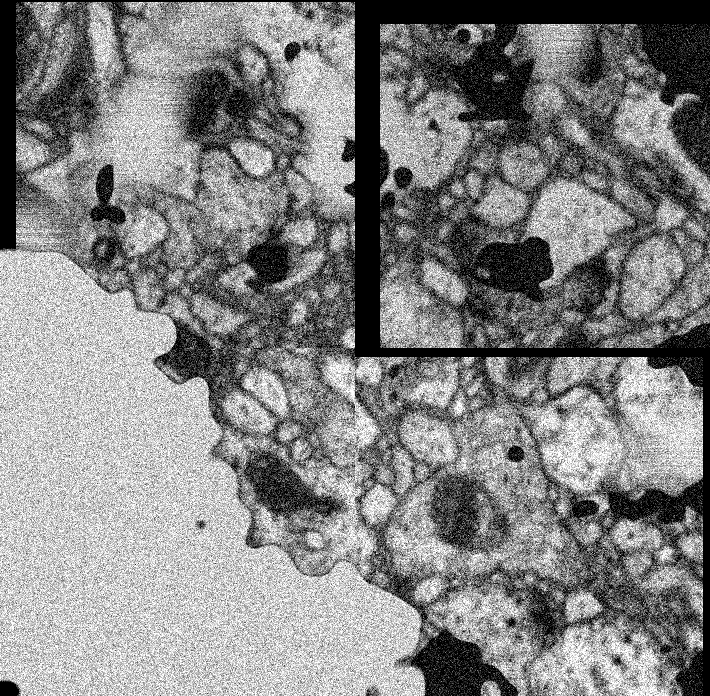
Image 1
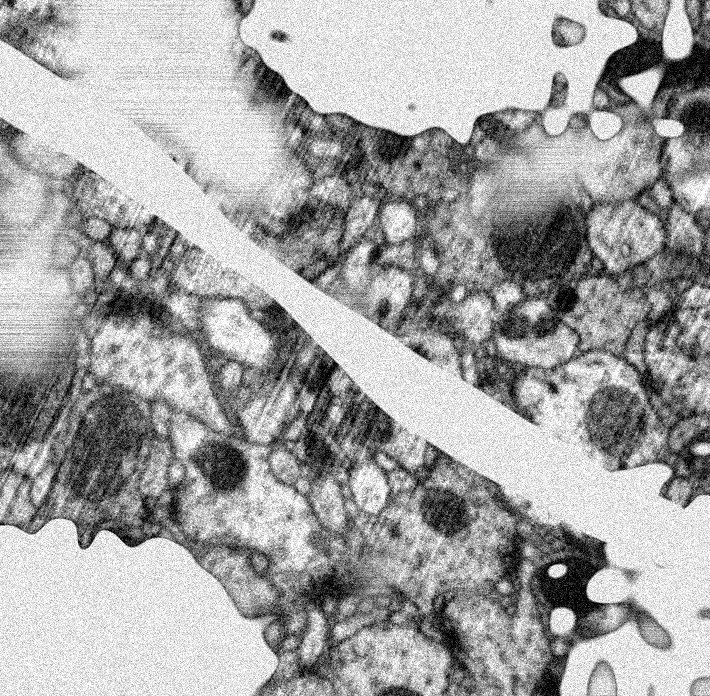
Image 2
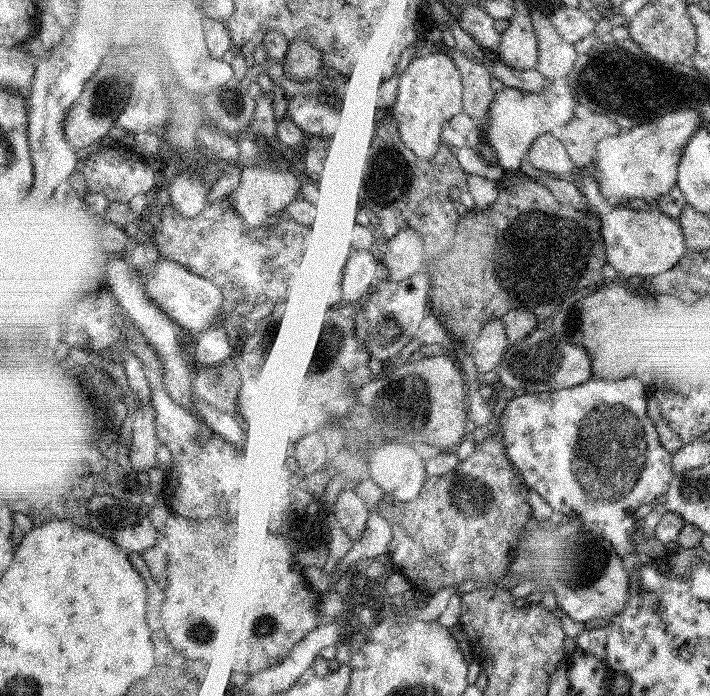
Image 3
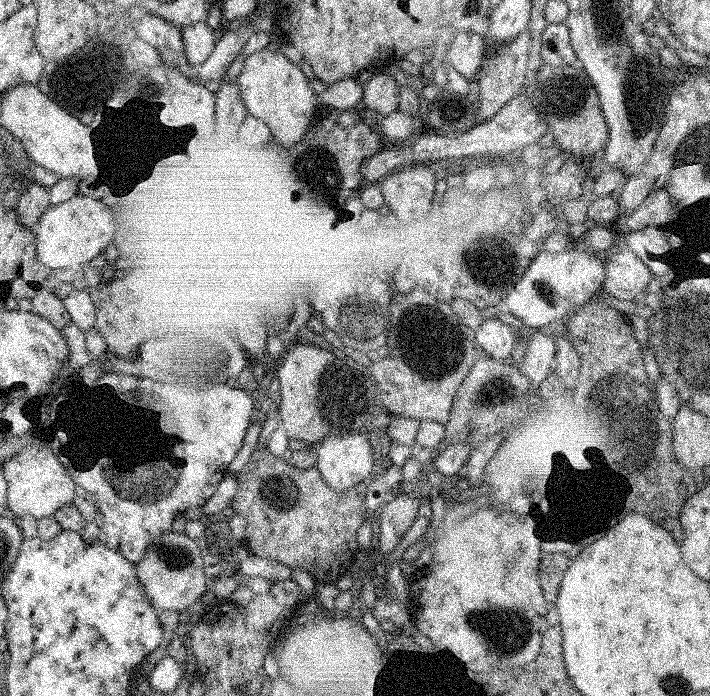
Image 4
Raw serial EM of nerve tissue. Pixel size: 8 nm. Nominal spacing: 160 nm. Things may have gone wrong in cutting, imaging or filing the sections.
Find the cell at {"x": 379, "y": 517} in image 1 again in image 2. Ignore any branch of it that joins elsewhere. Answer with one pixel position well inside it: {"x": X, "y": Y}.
{"x": 370, "y": 489}

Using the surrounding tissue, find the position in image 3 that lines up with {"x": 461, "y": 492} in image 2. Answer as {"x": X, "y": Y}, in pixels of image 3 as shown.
{"x": 496, "y": 473}

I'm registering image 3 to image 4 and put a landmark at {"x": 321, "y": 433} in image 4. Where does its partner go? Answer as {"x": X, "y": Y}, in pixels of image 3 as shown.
{"x": 423, "y": 440}

